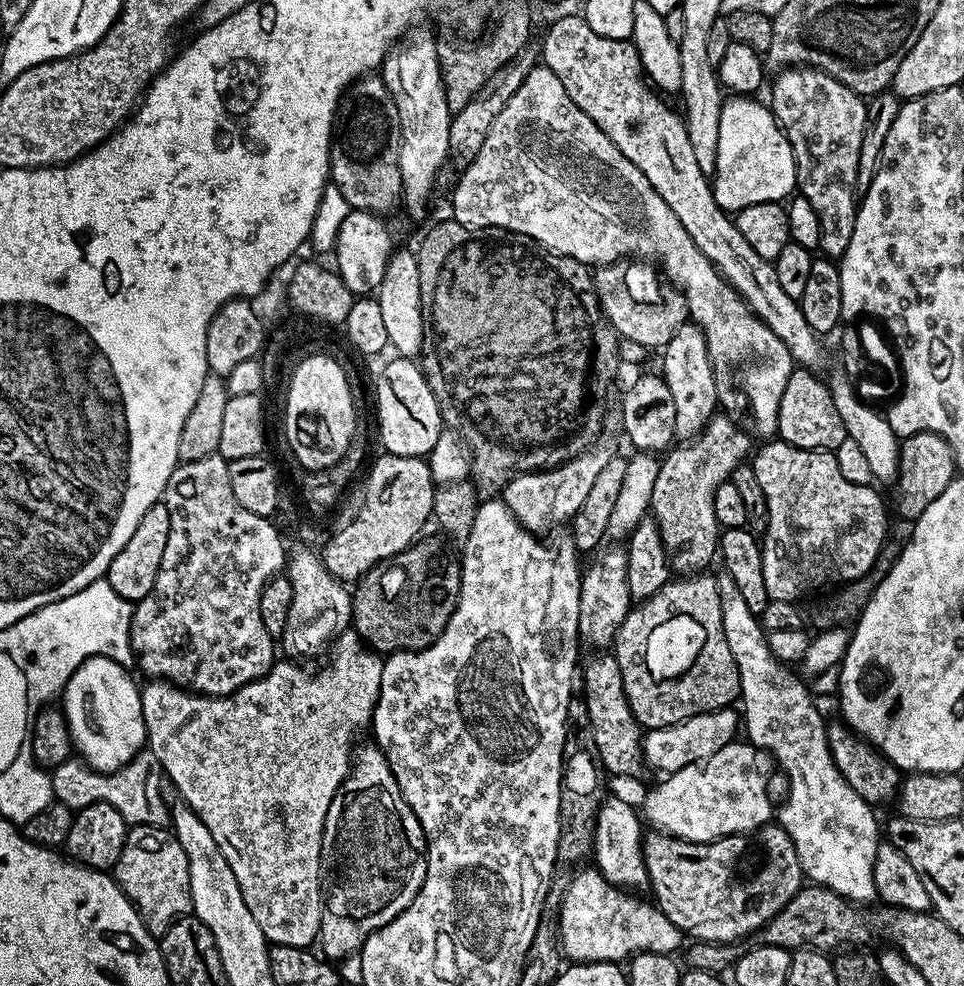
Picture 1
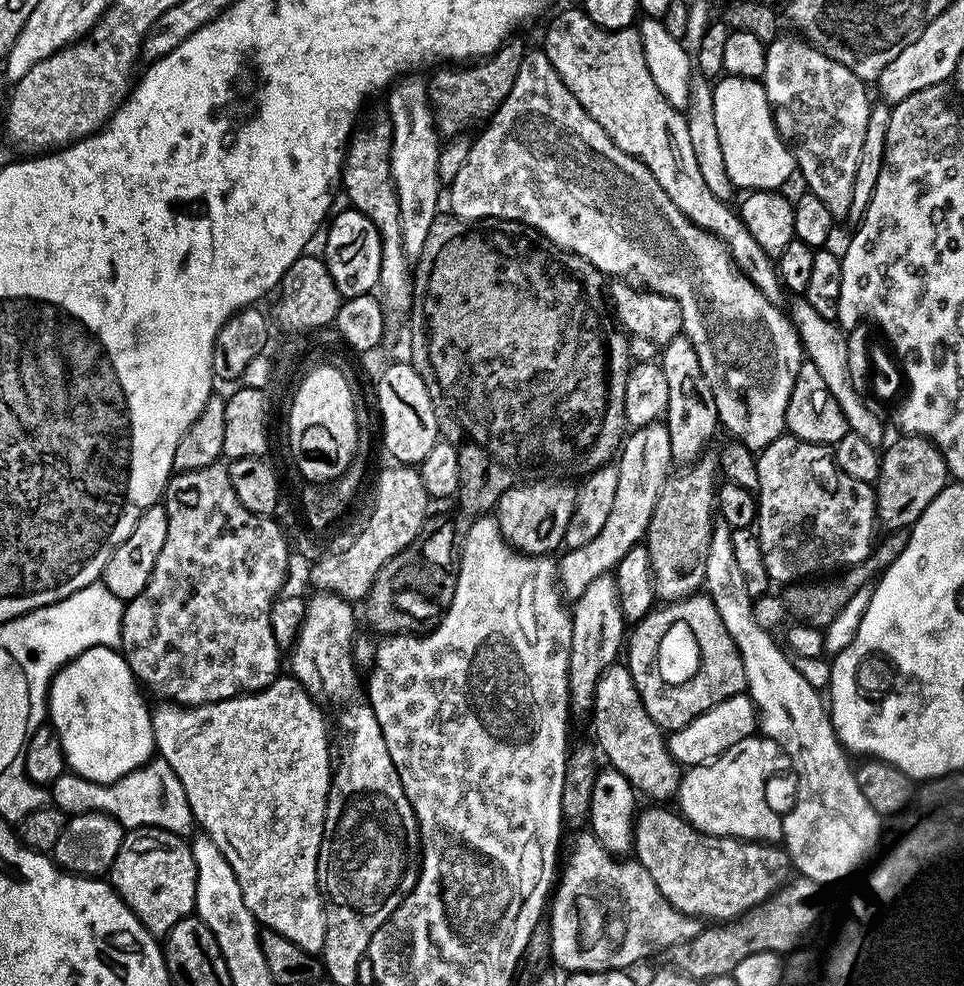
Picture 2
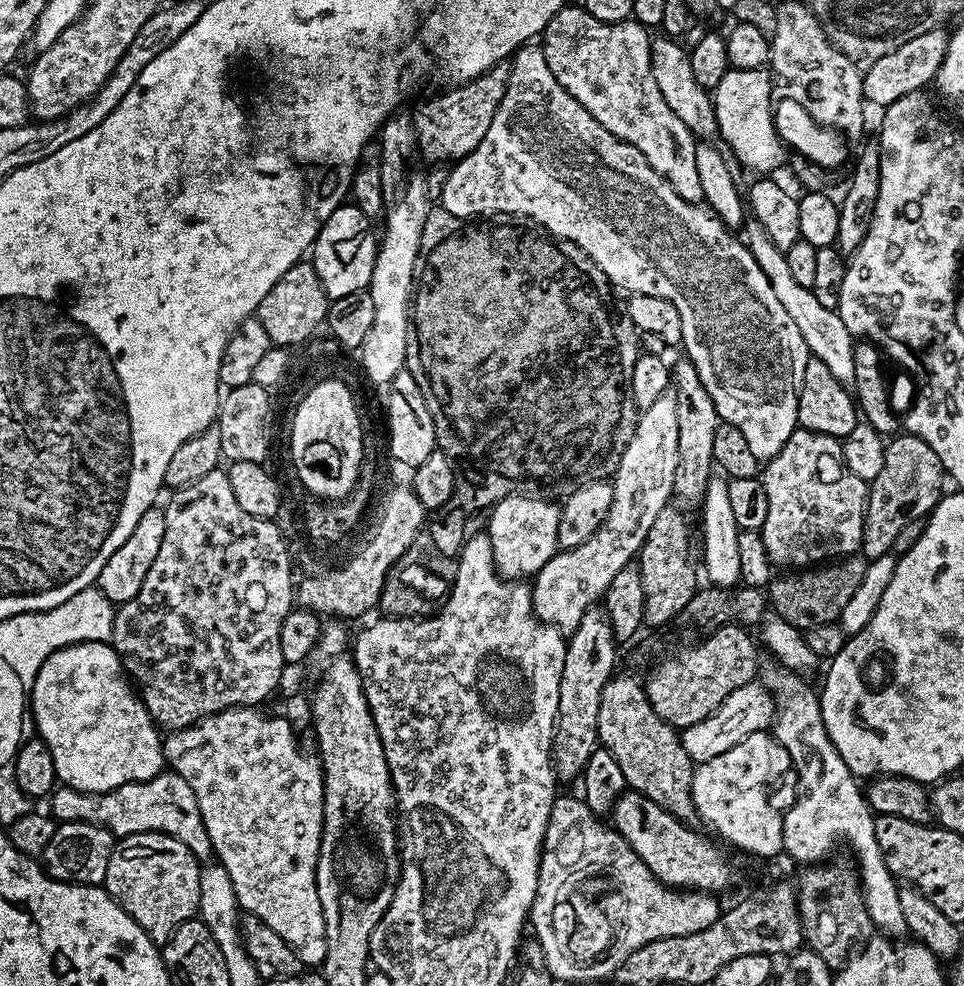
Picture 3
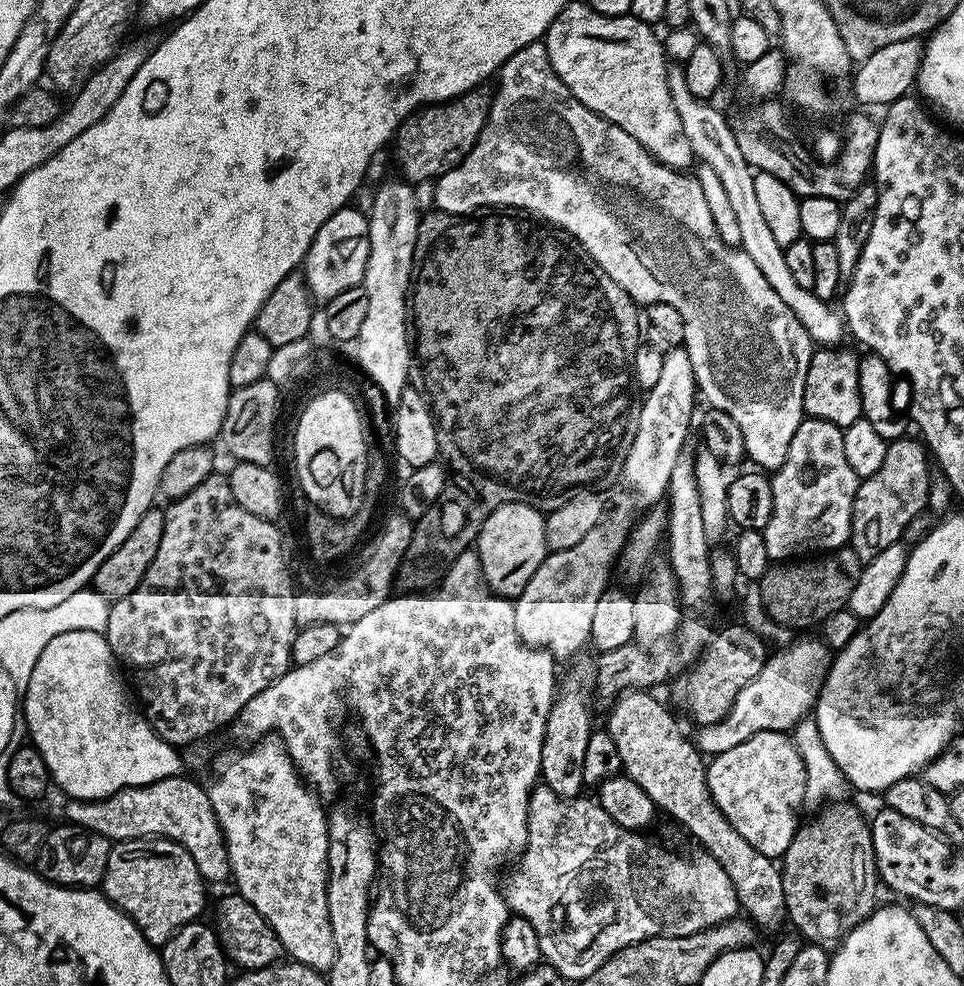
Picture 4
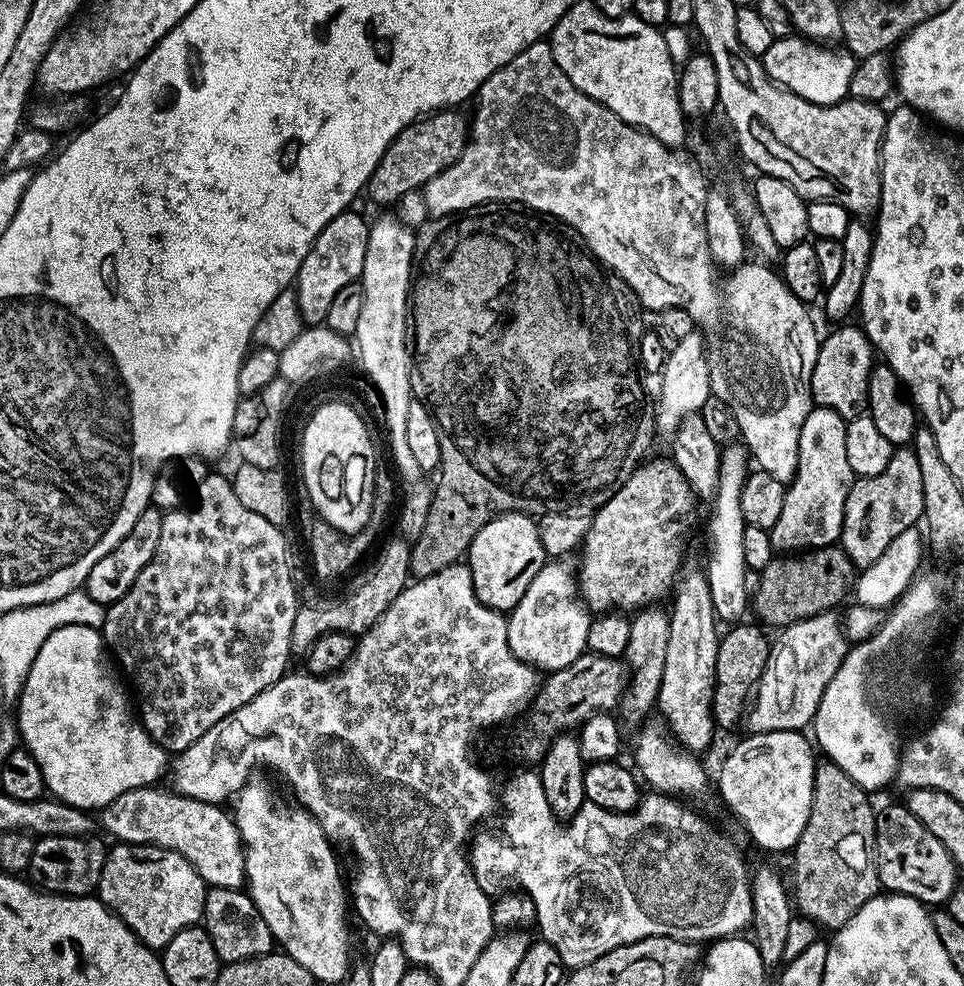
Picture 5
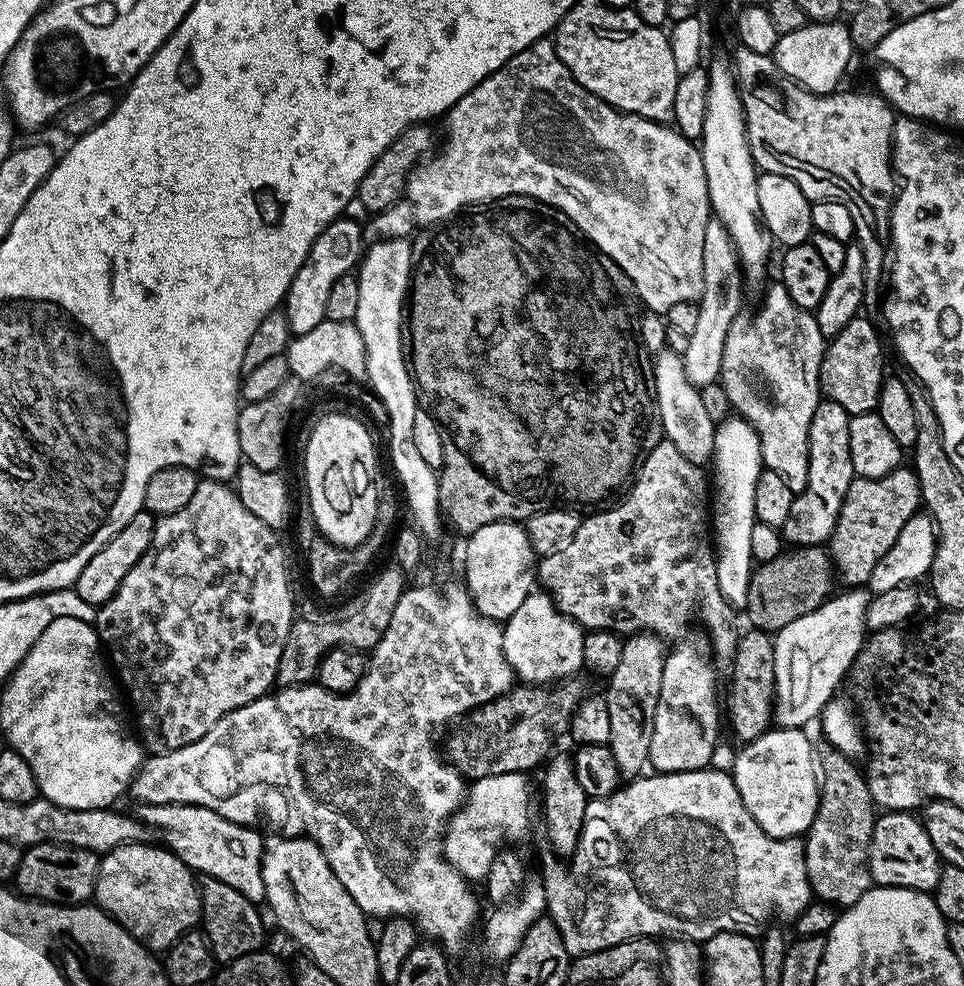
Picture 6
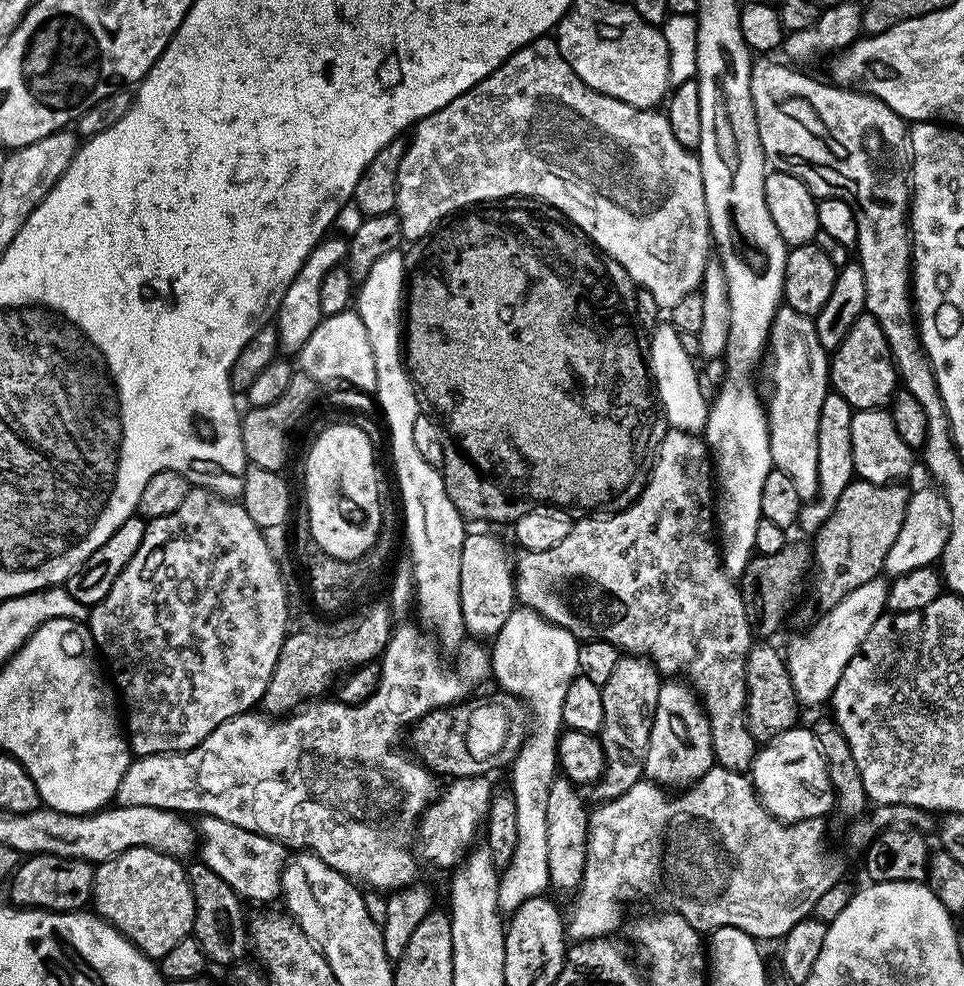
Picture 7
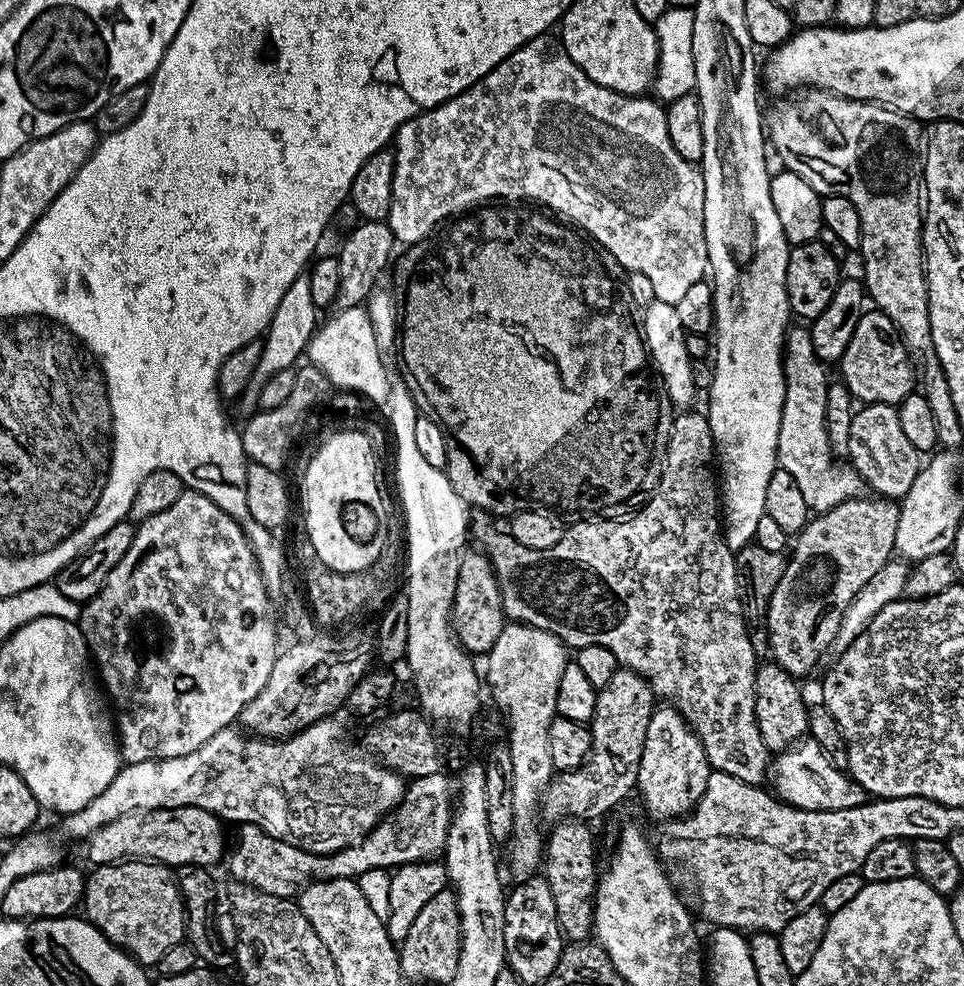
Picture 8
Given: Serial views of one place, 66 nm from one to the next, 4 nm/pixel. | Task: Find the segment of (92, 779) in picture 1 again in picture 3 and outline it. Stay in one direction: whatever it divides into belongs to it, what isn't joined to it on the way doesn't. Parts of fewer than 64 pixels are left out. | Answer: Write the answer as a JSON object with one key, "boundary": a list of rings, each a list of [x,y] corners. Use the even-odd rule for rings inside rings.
{"boundary":[[[165,770],[149,780],[123,784],[109,792],[83,792],[60,786],[53,791],[50,803],[50,815],[57,822],[97,824],[100,828],[107,828],[116,838],[139,832],[165,832],[178,838],[178,842],[185,844],[201,862],[213,855],[212,843],[198,808],[198,798],[194,798],[190,782],[171,770]]]}

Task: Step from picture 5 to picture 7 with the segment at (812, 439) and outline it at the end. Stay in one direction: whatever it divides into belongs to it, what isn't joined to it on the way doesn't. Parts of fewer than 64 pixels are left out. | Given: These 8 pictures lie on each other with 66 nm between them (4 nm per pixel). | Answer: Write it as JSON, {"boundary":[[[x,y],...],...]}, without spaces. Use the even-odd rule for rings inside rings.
{"boundary":[[[829,391],[822,398],[822,414],[818,414],[818,470],[816,471],[816,497],[801,503],[800,513],[796,519],[798,528],[808,534],[816,533],[830,518],[842,490],[854,479],[852,471],[852,443],[850,442],[850,422],[853,409],[842,394]]]}

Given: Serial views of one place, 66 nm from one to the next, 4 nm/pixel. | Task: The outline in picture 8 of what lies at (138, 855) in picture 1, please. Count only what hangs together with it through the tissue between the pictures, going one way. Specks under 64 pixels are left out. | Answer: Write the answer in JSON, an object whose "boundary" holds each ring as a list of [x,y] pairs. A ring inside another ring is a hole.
{"boundary":[[[124,860],[120,864],[102,864],[91,869],[87,873],[84,882],[84,899],[82,901],[83,915],[89,920],[94,927],[103,934],[111,944],[128,953],[137,964],[141,966],[154,966],[162,958],[162,954],[166,954],[166,950],[170,950],[170,946],[178,946],[182,943],[186,936],[184,926],[184,899],[180,896],[180,888],[176,884],[175,871],[167,864],[158,864],[151,860]]]}

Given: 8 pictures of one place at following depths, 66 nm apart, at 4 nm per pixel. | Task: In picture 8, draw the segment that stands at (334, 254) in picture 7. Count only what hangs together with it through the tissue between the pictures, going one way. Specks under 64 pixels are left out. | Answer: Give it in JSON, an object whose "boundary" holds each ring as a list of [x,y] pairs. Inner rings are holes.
{"boundary":[[[302,274],[294,282],[290,282],[290,290],[282,294],[282,302],[278,302],[278,310],[274,310],[274,318],[268,323],[266,335],[263,337],[262,358],[258,358],[258,370],[254,370],[254,378],[242,397],[242,404],[248,410],[255,409],[260,403],[260,391],[278,370],[286,370],[297,363],[299,356],[303,357],[308,351],[308,344],[318,329],[318,310],[314,306],[314,298],[310,295],[310,282],[307,275]]]}

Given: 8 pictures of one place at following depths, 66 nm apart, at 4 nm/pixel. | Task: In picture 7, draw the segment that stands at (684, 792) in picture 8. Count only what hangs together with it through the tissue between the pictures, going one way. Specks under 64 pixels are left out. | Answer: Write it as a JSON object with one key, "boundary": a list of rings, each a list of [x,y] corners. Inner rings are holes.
{"boundary":[[[665,679],[658,690],[658,706],[650,726],[644,776],[665,790],[683,790],[702,779],[713,767],[712,724],[704,705],[683,679]]]}

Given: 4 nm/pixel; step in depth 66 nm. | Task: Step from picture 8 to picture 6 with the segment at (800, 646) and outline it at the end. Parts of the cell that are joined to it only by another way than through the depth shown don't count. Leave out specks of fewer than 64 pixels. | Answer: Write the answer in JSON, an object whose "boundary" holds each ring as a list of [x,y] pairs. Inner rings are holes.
{"boundary":[[[898,467],[882,478],[856,476],[852,479],[832,538],[826,544],[835,575],[839,579],[841,576],[848,586],[867,585],[874,574],[874,566],[882,562],[890,546],[894,546],[898,534],[902,534],[902,526],[906,526],[906,522],[910,522],[910,518],[917,515],[921,508],[918,478],[911,467]]]}

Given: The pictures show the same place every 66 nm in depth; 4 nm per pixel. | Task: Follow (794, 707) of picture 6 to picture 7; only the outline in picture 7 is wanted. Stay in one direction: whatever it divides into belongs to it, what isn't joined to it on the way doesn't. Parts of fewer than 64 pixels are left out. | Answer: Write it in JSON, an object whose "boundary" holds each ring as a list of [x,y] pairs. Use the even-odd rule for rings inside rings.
{"boundary":[[[882,576],[862,583],[842,598],[841,602],[827,609],[820,624],[813,626],[809,632],[796,636],[786,648],[786,663],[790,682],[794,688],[797,705],[820,704],[829,699],[838,686],[838,678],[842,678],[842,670],[854,658],[854,654],[862,646],[866,634],[874,626],[874,622],[885,613],[888,602],[889,581]]]}

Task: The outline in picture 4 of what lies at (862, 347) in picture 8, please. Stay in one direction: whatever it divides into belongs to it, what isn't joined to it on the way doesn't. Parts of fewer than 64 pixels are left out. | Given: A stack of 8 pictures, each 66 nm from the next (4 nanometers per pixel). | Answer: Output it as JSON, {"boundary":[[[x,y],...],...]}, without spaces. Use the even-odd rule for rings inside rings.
{"boundary":[[[820,346],[812,353],[812,361],[804,379],[804,415],[814,420],[834,422],[849,428],[861,419],[860,356],[845,346]]]}

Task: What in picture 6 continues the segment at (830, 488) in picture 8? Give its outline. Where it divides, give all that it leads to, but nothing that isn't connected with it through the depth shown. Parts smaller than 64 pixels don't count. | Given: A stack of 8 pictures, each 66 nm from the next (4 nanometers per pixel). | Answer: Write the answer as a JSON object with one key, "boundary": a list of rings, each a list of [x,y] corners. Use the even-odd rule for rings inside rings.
{"boundary":[[[773,284],[752,321],[744,314],[732,321],[718,383],[725,388],[731,407],[758,434],[764,468],[780,475],[795,494],[806,486],[808,477],[810,418],[822,399],[820,367],[826,338],[818,330],[815,315],[797,306],[783,284]]]}

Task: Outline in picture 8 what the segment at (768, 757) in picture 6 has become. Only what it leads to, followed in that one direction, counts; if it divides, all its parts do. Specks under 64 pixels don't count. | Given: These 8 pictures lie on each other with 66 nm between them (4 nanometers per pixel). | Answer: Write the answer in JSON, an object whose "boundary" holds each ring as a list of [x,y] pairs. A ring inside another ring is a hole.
{"boundary":[[[805,738],[798,744],[792,745],[786,752],[781,752],[771,761],[770,764],[770,784],[775,795],[783,800],[785,804],[792,805],[793,808],[801,808],[807,812],[833,812],[843,808],[853,808],[865,803],[866,793],[862,785],[857,784],[847,771],[841,770],[833,764],[823,750],[811,738]]]}

